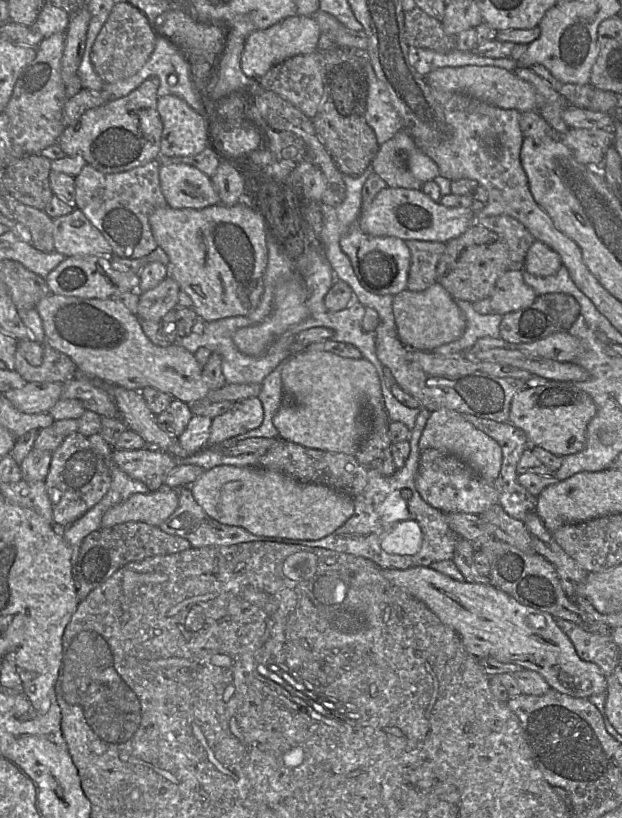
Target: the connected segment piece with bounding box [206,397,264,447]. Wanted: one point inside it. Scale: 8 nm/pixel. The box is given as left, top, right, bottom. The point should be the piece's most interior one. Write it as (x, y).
(247, 414)

